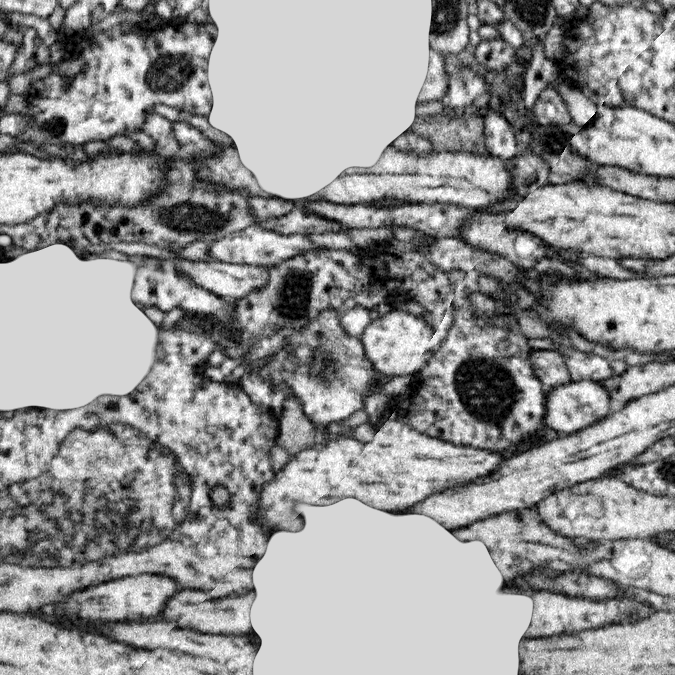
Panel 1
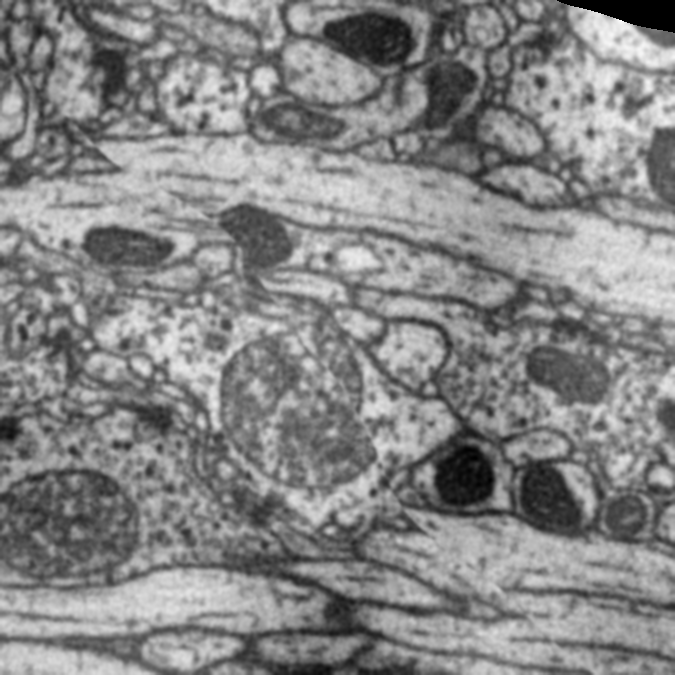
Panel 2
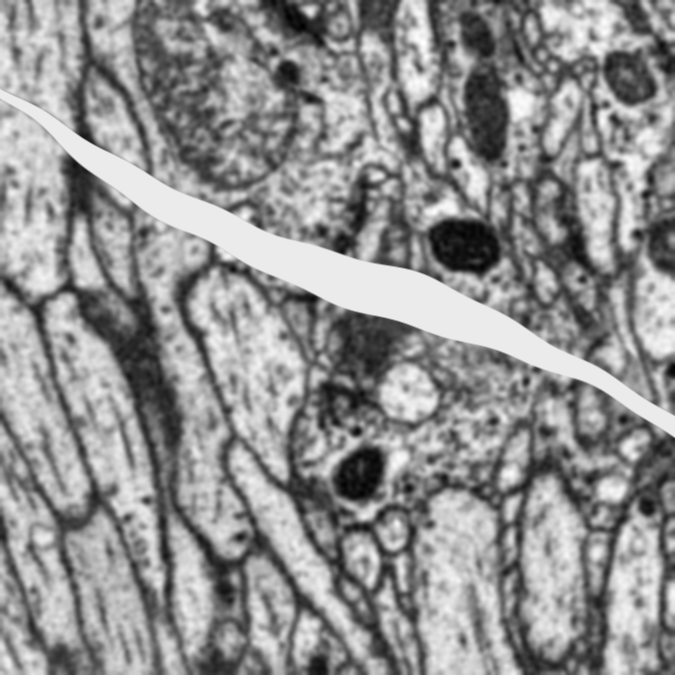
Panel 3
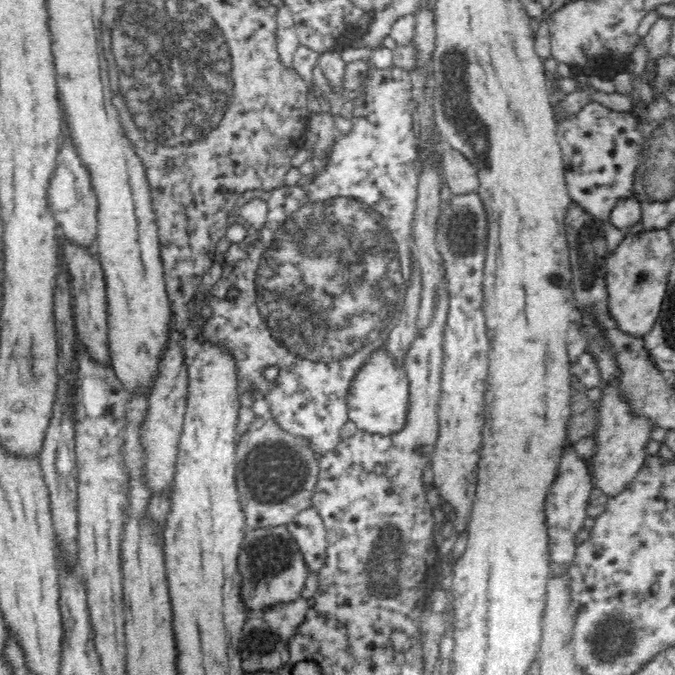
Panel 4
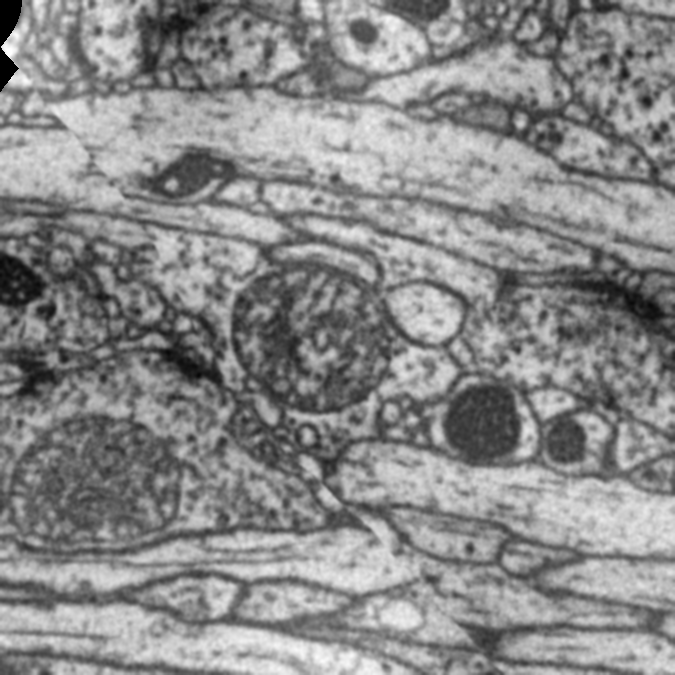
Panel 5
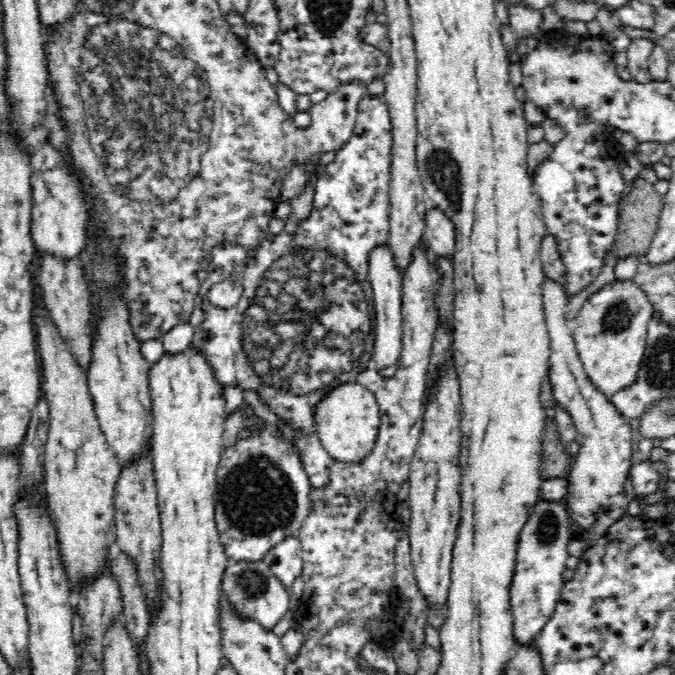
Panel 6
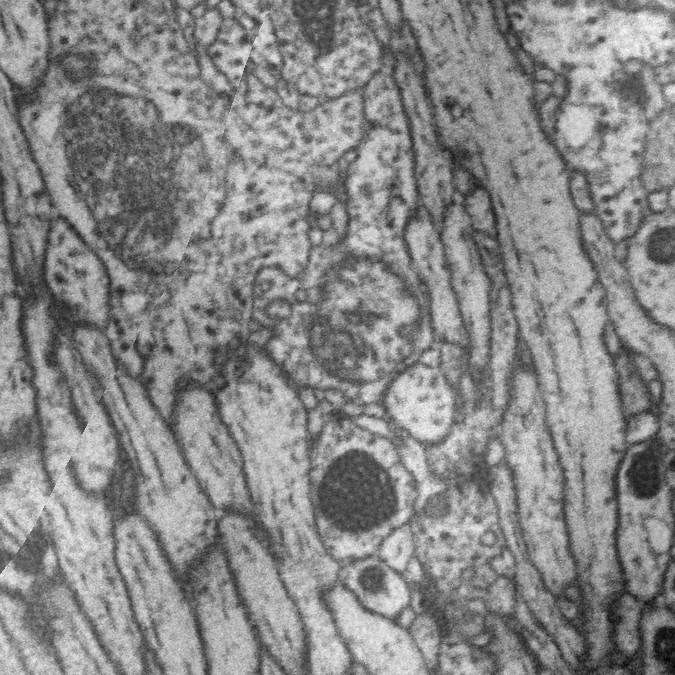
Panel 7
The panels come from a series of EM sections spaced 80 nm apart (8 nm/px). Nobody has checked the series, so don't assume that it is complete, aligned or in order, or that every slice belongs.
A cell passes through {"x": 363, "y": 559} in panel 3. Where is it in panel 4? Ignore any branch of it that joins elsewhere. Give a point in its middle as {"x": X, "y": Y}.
{"x": 274, "y": 570}

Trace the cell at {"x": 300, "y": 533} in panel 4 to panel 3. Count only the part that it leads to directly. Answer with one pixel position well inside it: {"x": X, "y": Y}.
{"x": 394, "y": 532}

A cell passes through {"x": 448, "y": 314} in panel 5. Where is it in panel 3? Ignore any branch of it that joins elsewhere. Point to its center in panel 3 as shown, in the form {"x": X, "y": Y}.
{"x": 407, "y": 394}

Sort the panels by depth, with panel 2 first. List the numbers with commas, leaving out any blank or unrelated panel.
2, 4, 5, 6, 7, 1, 3

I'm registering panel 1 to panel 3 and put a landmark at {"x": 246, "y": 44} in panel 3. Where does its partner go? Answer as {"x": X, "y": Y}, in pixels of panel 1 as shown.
{"x": 69, "y": 437}

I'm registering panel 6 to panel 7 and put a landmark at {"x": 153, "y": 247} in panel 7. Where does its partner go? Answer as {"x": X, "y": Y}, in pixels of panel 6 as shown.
{"x": 139, "y": 179}

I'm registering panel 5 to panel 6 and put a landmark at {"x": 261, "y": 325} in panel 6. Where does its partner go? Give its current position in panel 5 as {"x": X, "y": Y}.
{"x": 307, "y": 382}

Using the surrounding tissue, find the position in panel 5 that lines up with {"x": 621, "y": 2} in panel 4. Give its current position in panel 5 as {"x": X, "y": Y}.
{"x": 90, "y": 2}

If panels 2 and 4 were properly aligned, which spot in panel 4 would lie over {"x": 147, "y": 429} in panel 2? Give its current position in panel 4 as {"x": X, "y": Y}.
{"x": 281, "y": 130}

